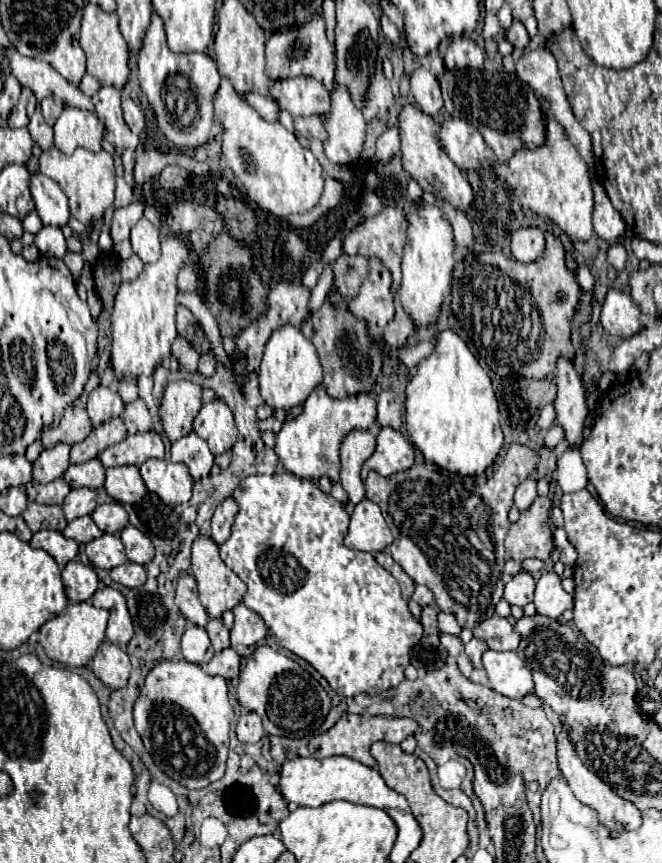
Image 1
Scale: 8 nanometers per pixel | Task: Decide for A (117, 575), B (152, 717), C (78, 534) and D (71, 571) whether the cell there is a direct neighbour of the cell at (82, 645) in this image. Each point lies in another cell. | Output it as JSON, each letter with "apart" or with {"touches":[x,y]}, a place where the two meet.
{"A":"apart","B":"apart","C":"apart","D":{"touches":[79,601]}}

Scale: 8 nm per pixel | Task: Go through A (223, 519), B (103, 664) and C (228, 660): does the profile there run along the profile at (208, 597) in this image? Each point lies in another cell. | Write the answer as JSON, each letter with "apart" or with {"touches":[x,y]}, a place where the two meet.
{"A":{"touches":[212,539]},"B":"apart","C":"apart"}

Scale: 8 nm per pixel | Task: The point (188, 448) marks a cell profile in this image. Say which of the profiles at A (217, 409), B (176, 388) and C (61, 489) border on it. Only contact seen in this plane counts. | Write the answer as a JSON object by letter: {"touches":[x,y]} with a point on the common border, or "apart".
{"A":{"touches":[205,441]},"B":{"touches":[182,435]},"C":"apart"}

